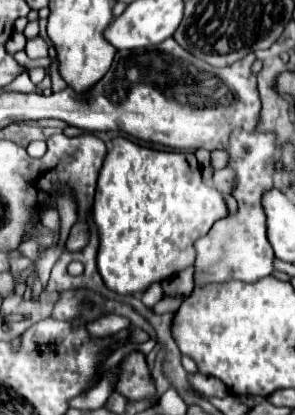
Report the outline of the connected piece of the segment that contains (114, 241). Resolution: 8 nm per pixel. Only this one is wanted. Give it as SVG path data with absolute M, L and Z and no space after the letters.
M114 137L94 197L94 223L100 231L98 271L106 287L120 295L142 293L150 283L194 265L194 241L226 213L222 193L200 179L194 153L156 151Z

